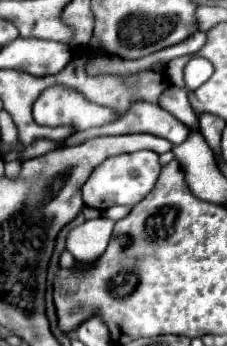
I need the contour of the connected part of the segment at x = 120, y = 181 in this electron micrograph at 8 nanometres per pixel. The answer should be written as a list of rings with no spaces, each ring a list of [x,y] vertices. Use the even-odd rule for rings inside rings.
[[[132,152],[132,154],[122,154],[116,158],[108,158],[102,162],[88,178],[88,182],[82,186],[82,196],[84,204],[90,208],[96,208],[100,212],[106,212],[110,206],[124,204],[124,206],[134,206],[138,204],[156,184],[156,178],[160,174],[160,162],[156,152]]]

